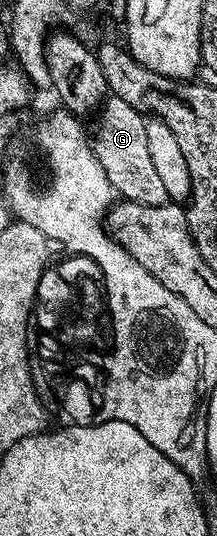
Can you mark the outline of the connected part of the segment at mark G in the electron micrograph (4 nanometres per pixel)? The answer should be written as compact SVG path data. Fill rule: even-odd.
M114 97L102 104L102 111L103 116L95 127L95 135L93 131L93 146L97 161L101 161L101 169L105 169L105 177L109 177L113 189L129 203L161 205L168 202L165 185L149 157L144 112L133 109L133 105Z

